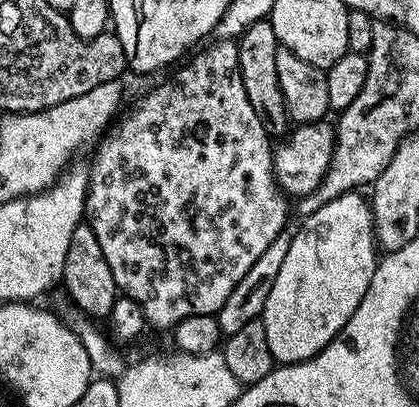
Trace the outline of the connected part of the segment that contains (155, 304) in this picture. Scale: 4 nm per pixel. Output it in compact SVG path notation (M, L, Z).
M216 40L214 44L208 44L206 46L208 49L200 57L192 56L186 64L179 67L184 69L176 68L175 77L169 78L164 85L159 85L152 93L145 94L128 111L127 117L120 116L114 128L98 142L100 145L95 153L95 162L90 162L89 165L86 224L90 225L93 235L97 235L97 243L101 243L105 263L109 263L109 271L113 271L116 290L122 296L133 299L133 303L137 303L137 307L145 311L145 319L152 330L171 329L182 321L183 325L192 319L204 319L211 314L218 314L225 299L229 299L233 287L237 287L237 283L241 283L242 277L249 272L249 267L253 267L253 263L257 263L257 258L265 251L269 251L269 243L273 243L273 239L277 239L277 235L281 235L288 228L289 201L275 179L273 141L265 131L265 127L261 127L261 119L257 119L257 111L253 111L249 95L245 95L245 83L241 83L239 70L238 44L234 40Z

